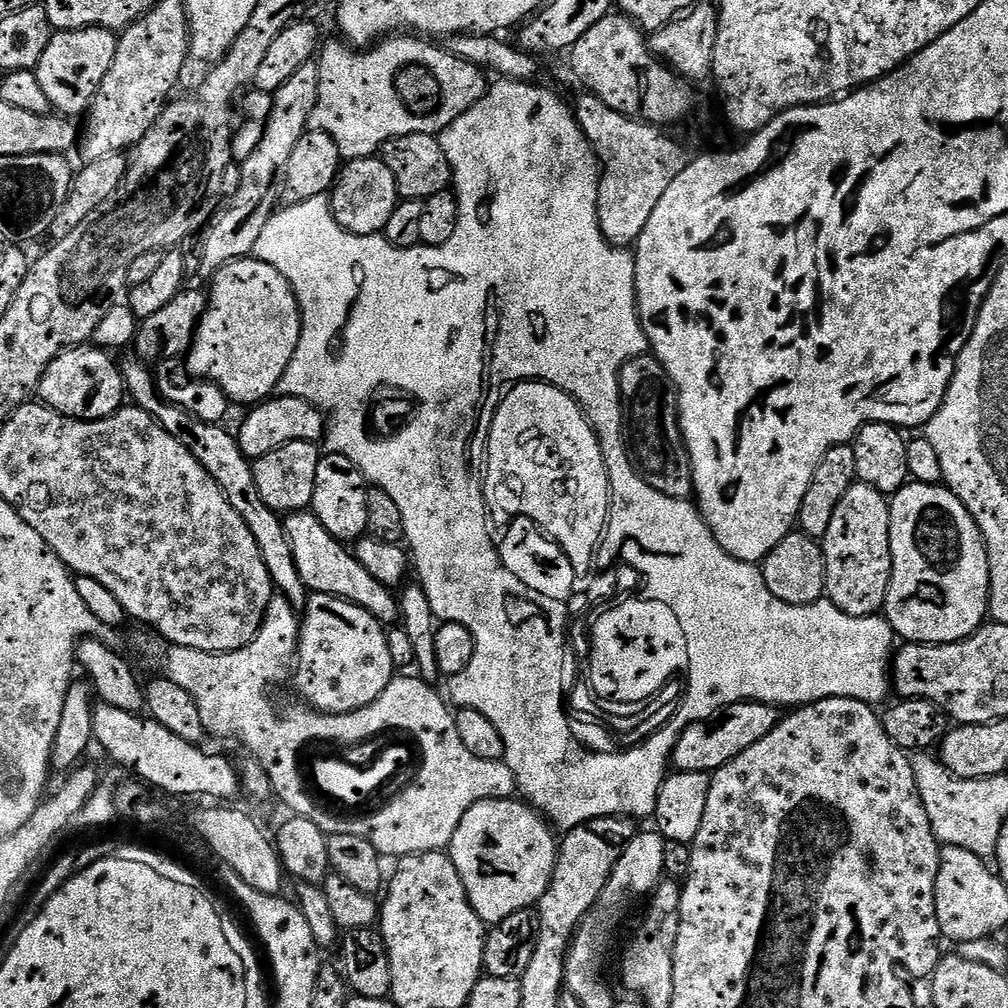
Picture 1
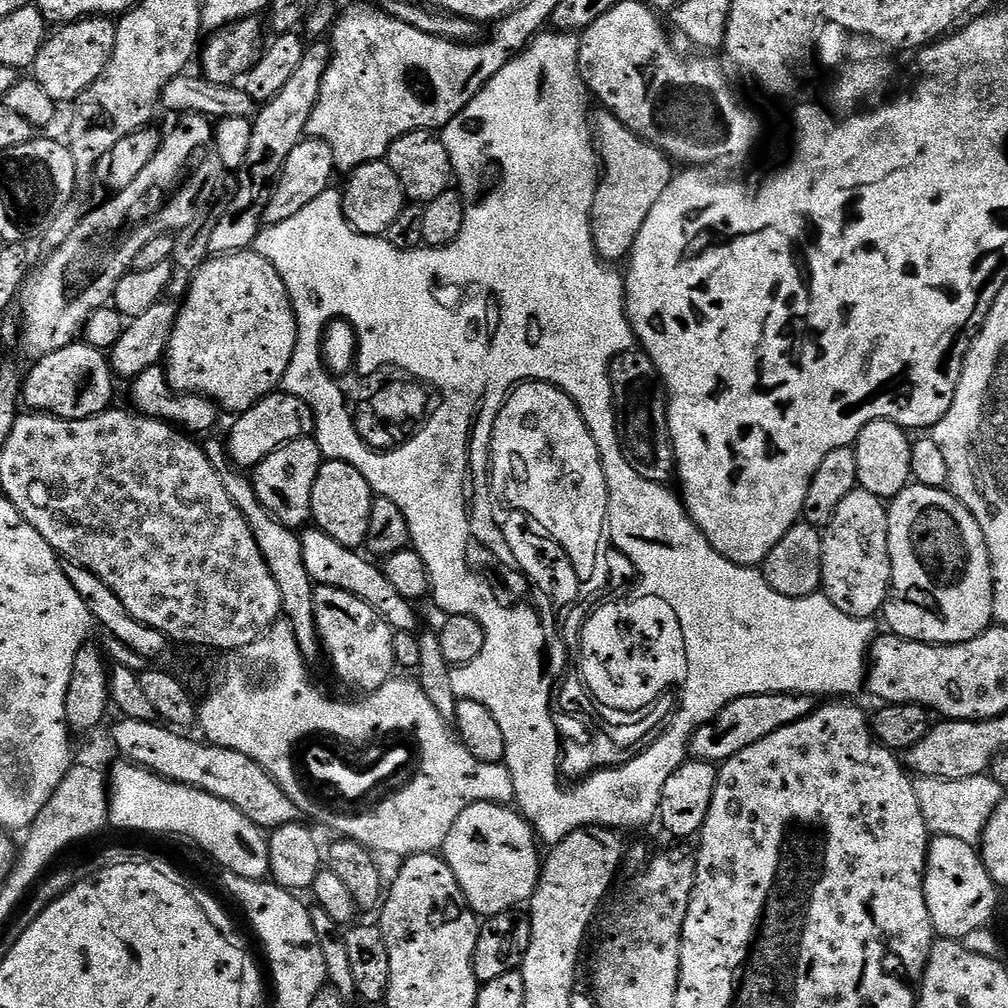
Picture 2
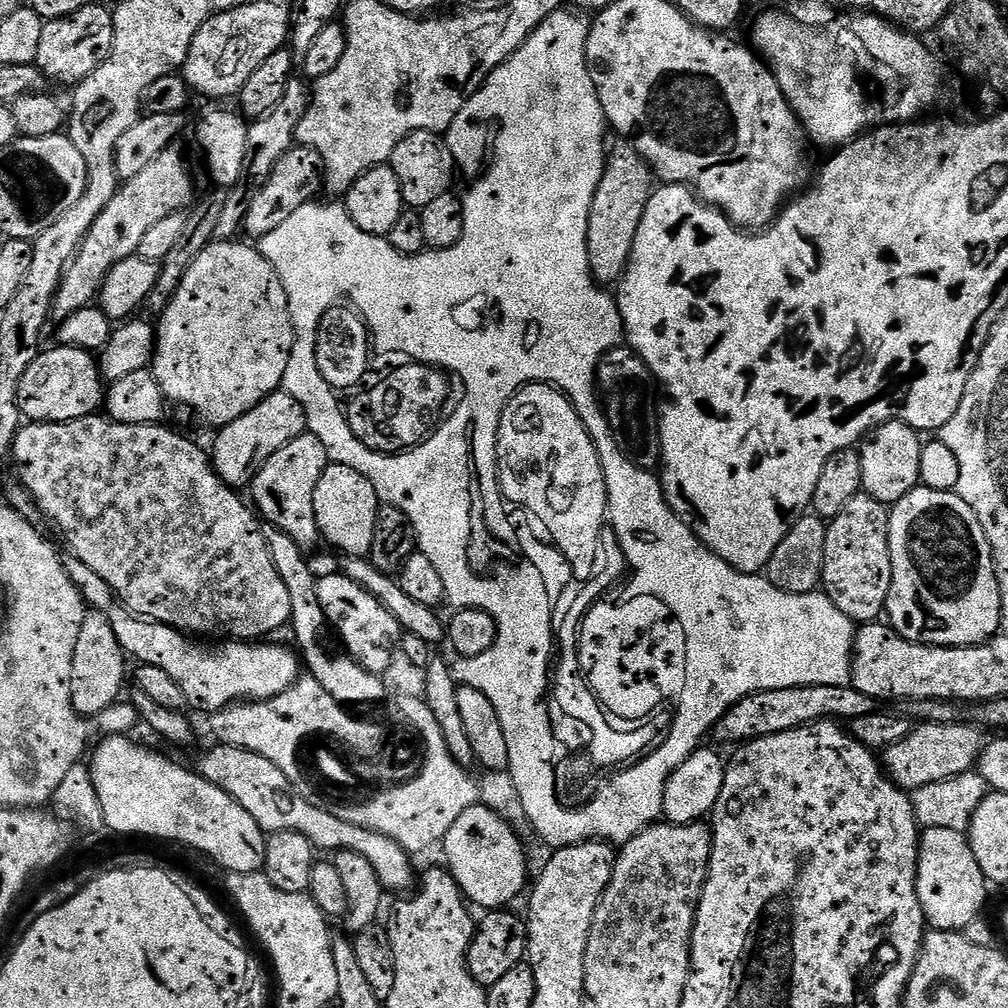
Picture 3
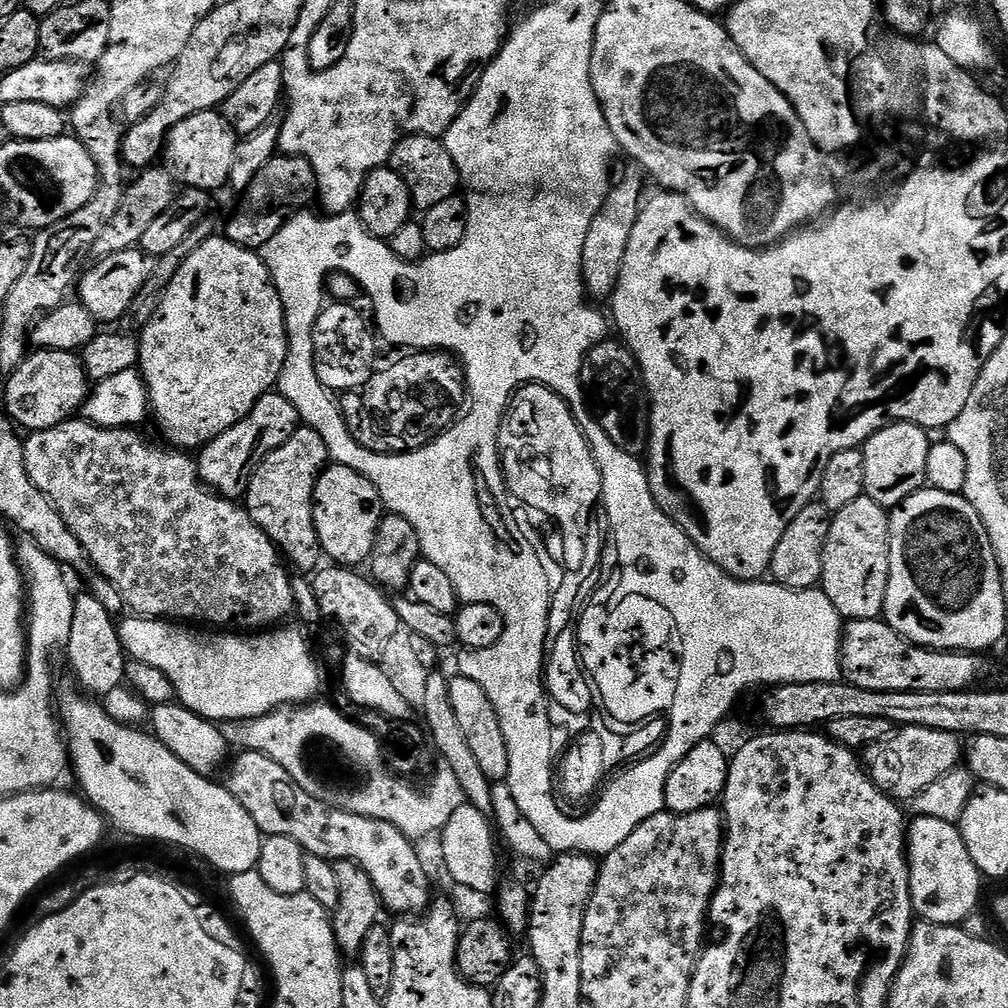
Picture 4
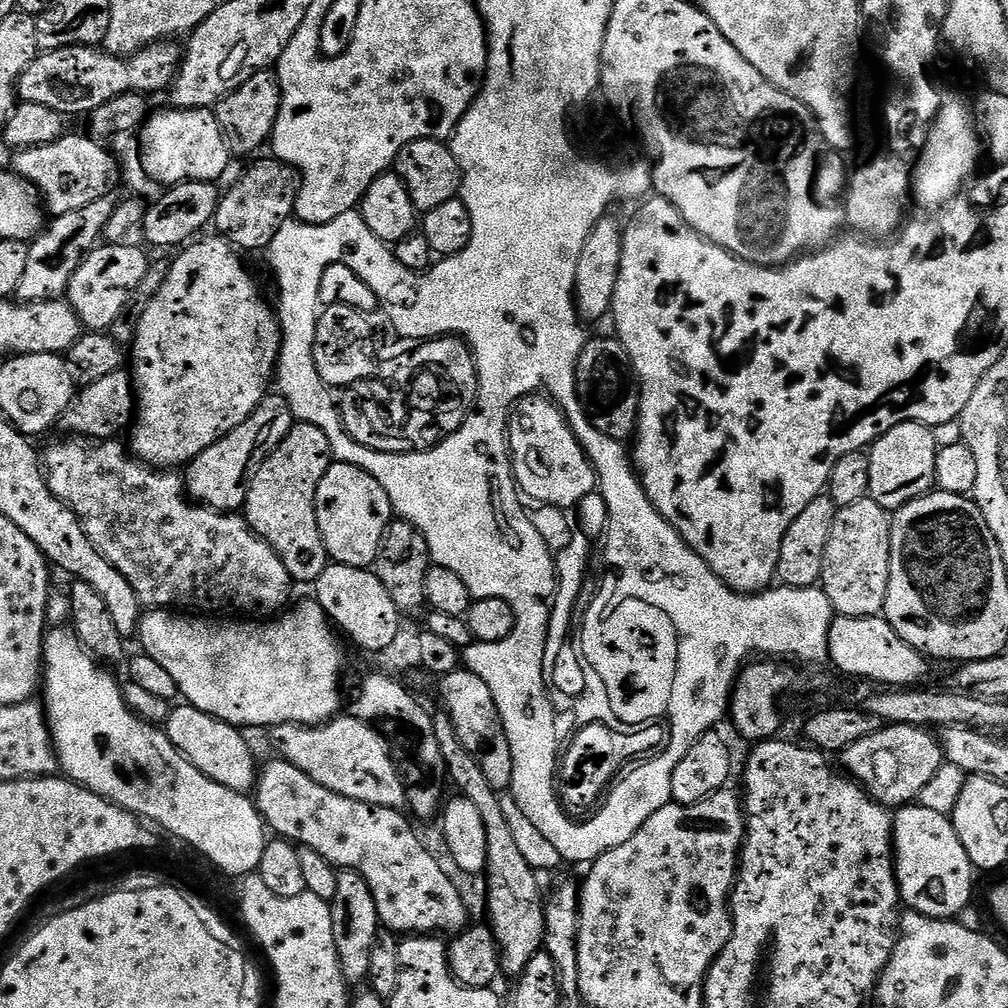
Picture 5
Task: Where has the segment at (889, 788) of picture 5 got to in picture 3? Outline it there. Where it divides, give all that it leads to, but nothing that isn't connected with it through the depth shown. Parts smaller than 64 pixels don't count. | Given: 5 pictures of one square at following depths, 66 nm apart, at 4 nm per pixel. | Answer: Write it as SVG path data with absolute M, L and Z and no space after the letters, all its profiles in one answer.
M920 722L902 742L884 749L882 764L890 779L911 794L922 786L930 786L930 782L942 782L961 776L964 772L973 771L977 767L985 743L985 733L968 722L954 724Z

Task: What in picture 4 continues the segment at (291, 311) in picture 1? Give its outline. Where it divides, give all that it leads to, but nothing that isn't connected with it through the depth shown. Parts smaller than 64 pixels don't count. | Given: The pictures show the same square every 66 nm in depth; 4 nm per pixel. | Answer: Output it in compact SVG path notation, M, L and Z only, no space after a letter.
M213 234L174 274L174 282L165 290L164 297L158 302L158 310L154 310L154 318L139 333L140 341L140 362L138 370L144 375L144 381L148 387L148 399L151 411L154 413L154 420L160 423L160 432L165 436L167 443L176 450L199 450L205 444L209 444L218 434L226 434L242 418L250 414L250 410L265 394L273 391L280 383L280 375L284 369L284 363L288 357L288 327L284 317L282 298L278 294L278 286L274 286L274 278L270 270L264 264L264 257L259 251L251 248L238 246L232 240L220 234Z

